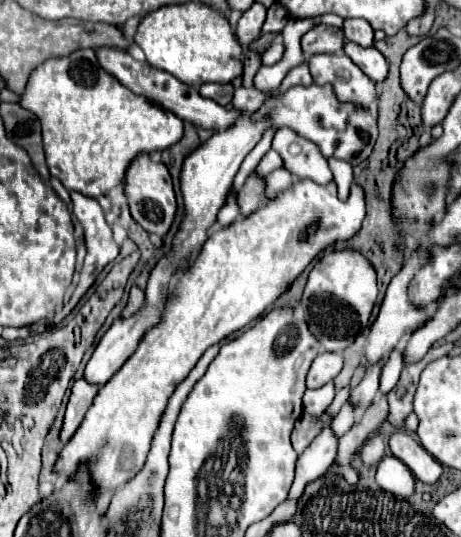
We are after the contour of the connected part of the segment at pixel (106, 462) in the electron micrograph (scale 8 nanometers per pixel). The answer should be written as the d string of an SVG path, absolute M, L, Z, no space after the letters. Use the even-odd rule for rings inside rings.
M311 179L295 181L287 191L267 199L267 203L253 211L249 217L233 221L229 227L221 227L209 235L209 243L205 243L205 251L197 255L197 263L189 267L189 275L181 275L181 283L177 283L177 291L169 295L169 303L157 325L153 325L145 339L137 345L137 351L131 355L129 361L99 389L93 405L89 407L83 423L69 439L69 443L61 449L53 473L65 473L65 477L75 477L79 465L85 461L89 469L89 479L95 487L97 495L107 491L115 491L129 479L141 471L145 465L151 437L157 429L157 423L163 415L167 399L175 391L175 385L181 383L199 357L205 353L207 347L223 341L231 333L243 329L247 323L255 321L267 307L271 307L287 289L289 285L303 273L303 269L325 251L325 247L351 239L365 219L365 193L361 185L353 183L349 199L339 201L337 185L331 181L327 185L317 185ZM317 225L313 235L305 235L309 227Z

